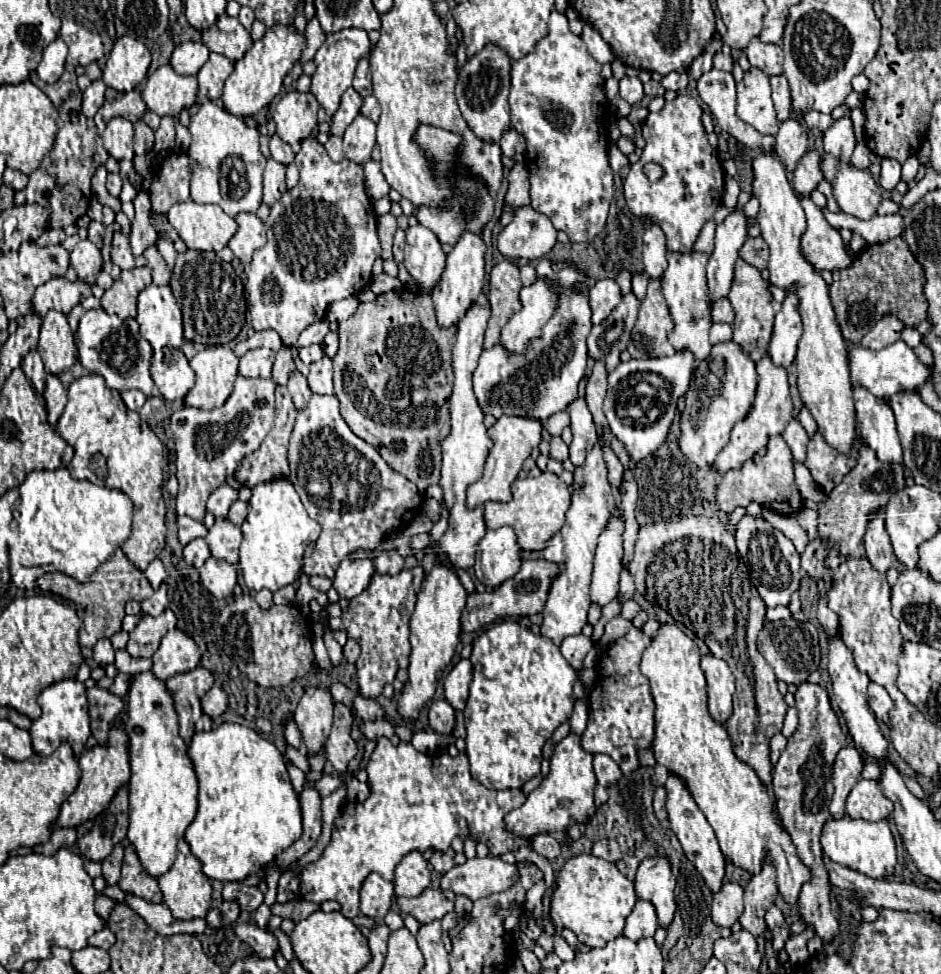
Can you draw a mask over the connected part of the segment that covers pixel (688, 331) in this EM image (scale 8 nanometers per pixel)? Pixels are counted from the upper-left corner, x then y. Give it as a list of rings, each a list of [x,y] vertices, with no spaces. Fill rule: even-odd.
[[[668,253],[668,263],[670,267],[662,279],[662,293],[674,321],[674,329],[670,331],[668,341],[676,351],[690,351],[696,361],[704,361],[712,349],[708,341],[708,331],[712,325],[706,281],[708,257],[704,253]]]

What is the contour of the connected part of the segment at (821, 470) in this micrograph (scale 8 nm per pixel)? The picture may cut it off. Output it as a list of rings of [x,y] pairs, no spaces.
[[[820,431],[814,433],[808,443],[808,457],[804,463],[810,469],[812,479],[824,493],[830,493],[844,479],[844,475],[848,475],[856,467],[860,447],[862,441],[854,439],[850,451],[844,455],[840,451],[834,451],[834,447],[830,447],[826,439],[822,439]]]

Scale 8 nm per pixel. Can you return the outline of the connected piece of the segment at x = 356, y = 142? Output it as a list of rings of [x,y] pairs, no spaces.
[[[360,113],[344,133],[346,159],[364,165],[370,159],[374,145],[376,145],[376,123]]]

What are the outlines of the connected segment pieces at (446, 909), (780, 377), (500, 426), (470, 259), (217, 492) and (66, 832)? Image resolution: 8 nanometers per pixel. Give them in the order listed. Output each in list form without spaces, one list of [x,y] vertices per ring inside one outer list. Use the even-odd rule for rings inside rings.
[[[426,889],[420,897],[398,897],[398,903],[404,913],[414,915],[420,923],[432,923],[454,911],[454,901],[446,899],[442,891],[436,889]]]
[[[766,355],[766,357],[762,357],[760,363],[756,363],[756,371],[758,371],[756,399],[752,403],[752,409],[744,417],[744,421],[734,425],[732,435],[730,435],[730,443],[718,453],[718,459],[712,465],[718,473],[726,473],[730,469],[740,469],[760,449],[766,447],[770,435],[780,435],[784,431],[786,423],[792,419],[792,401],[790,401],[790,391],[788,391],[786,369],[772,365],[770,357]]]
[[[500,417],[488,429],[488,435],[494,441],[494,447],[488,453],[482,479],[478,479],[476,483],[472,483],[468,487],[468,499],[466,499],[468,509],[480,507],[486,501],[508,503],[512,499],[510,485],[516,481],[516,477],[518,477],[518,473],[522,469],[522,463],[530,457],[532,447],[536,447],[540,443],[540,439],[542,439],[540,433],[542,433],[542,423],[534,421],[534,419],[524,419],[524,417]]]
[[[464,231],[460,235],[458,243],[452,247],[452,253],[448,253],[448,257],[446,257],[446,269],[444,269],[438,285],[432,289],[432,301],[434,301],[436,317],[438,317],[438,323],[442,327],[458,323],[462,319],[462,315],[466,313],[466,309],[482,293],[484,279],[486,279],[484,255],[486,255],[486,245],[484,245],[482,237],[476,235],[476,233],[472,233],[472,231]]]
[[[220,485],[218,489],[214,489],[210,493],[210,499],[208,499],[208,511],[212,511],[218,517],[226,517],[228,515],[228,509],[230,505],[238,499],[238,491],[230,485]]]
[[[58,829],[52,833],[50,841],[48,843],[42,843],[42,845],[36,845],[34,849],[42,855],[54,855],[58,849],[62,847],[74,847],[76,845],[76,829]]]

